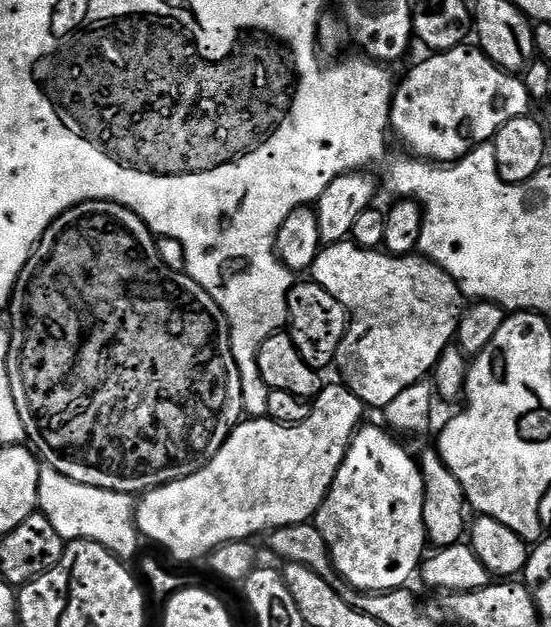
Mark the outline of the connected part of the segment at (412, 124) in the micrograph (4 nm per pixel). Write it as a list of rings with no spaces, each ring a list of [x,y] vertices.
[[[467,43],[458,45],[449,52],[425,55],[421,64],[416,64],[404,76],[404,81],[395,85],[392,94],[391,131],[409,148],[413,157],[424,162],[455,162],[467,152],[473,152],[480,144],[489,143],[510,118],[529,115],[534,101],[519,75],[500,68],[478,46],[468,48]]]

